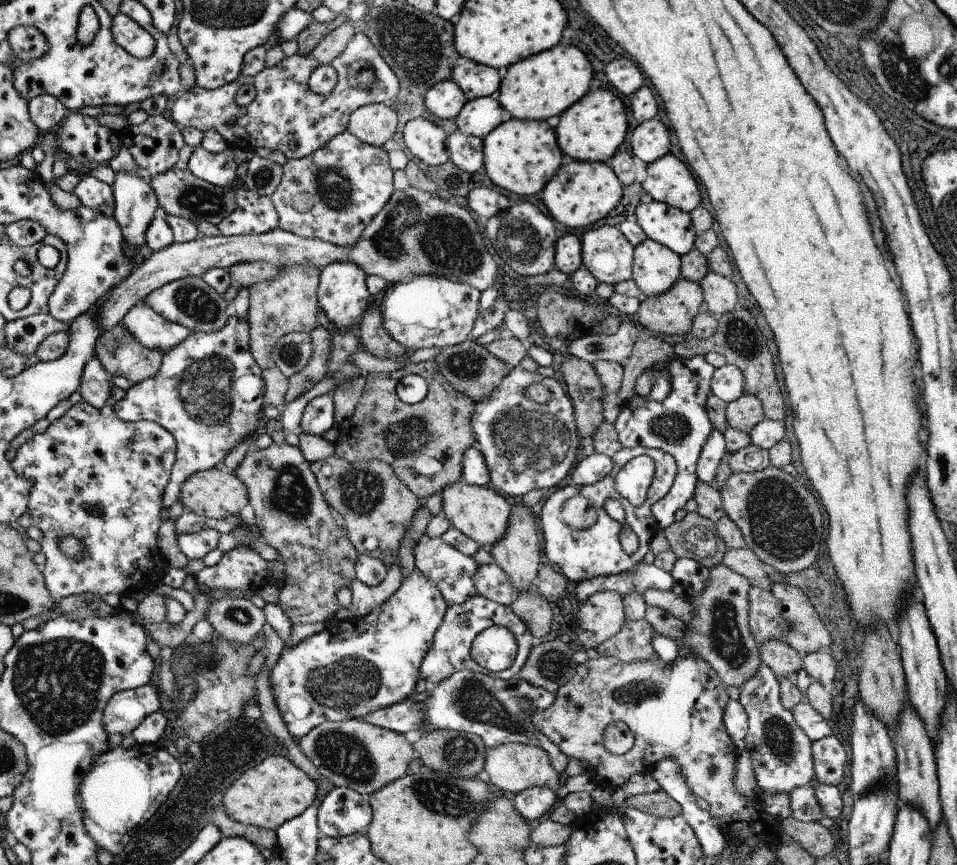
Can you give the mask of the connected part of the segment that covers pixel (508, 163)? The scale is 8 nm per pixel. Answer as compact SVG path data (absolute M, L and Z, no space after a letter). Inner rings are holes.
M510 119L500 123L492 132L483 138L484 170L488 172L490 180L494 184L509 190L510 194L516 196L534 196L552 180L552 177L562 166L563 152L558 146L555 128L550 127L546 121L532 121L522 119Z

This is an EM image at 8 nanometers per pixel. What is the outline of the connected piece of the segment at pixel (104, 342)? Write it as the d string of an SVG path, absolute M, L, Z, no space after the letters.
M124 321L103 332L95 342L95 356L112 376L124 377L133 385L155 376L163 365L163 352L144 347Z

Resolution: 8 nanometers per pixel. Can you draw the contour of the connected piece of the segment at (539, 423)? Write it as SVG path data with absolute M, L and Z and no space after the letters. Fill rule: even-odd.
M521 366L510 368L509 374L501 381L501 384L488 396L480 401L476 402L473 414L471 415L471 430L475 438L476 447L480 450L481 454L484 456L484 461L489 473L489 487L494 491L497 491L500 495L504 497L512 497L520 500L523 495L535 489L549 489L555 485L559 485L562 479L564 479L570 469L573 467L576 454L578 454L578 447L581 445L581 438L577 432L577 425L575 422L573 403L570 400L569 394L564 391L561 386L561 380L558 376L554 378L545 378L538 372L532 373ZM533 383L543 383L546 388L552 392L552 399L547 404L537 404L526 396L523 396L525 389Z

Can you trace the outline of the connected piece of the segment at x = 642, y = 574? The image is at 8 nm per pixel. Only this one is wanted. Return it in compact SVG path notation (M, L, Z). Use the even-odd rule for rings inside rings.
M641 561L632 570L620 575L592 578L580 583L572 584L571 591L578 598L579 606L593 593L601 591L615 591L622 597L632 591L644 594L646 590L659 589L663 592L673 590L675 586L671 572L657 568L654 564L646 565Z

